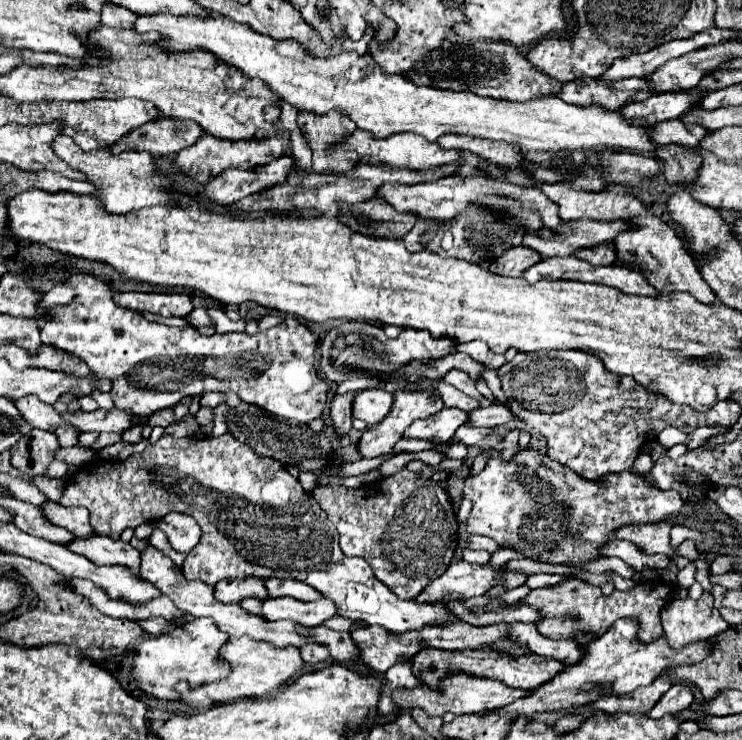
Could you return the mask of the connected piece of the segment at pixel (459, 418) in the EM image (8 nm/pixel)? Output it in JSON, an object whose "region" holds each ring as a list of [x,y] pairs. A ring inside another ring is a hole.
{"region":[[[443,408],[431,418],[415,420],[407,430],[405,438],[423,438],[431,442],[447,442],[455,430],[467,422],[467,412],[459,408]]]}

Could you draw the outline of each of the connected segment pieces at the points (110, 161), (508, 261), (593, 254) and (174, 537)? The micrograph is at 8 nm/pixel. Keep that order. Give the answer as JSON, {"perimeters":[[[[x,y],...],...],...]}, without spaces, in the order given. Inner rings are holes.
{"perimeters":[[[[59,134],[51,142],[51,148],[71,168],[85,174],[89,184],[95,186],[95,198],[99,198],[103,202],[107,212],[125,214],[125,212],[139,210],[139,208],[145,208],[145,206],[171,202],[171,198],[163,190],[171,190],[173,184],[167,176],[163,176],[159,170],[155,170],[153,156],[149,152],[121,152],[121,154],[111,154],[107,150],[85,152],[71,138],[67,138],[63,134]]],[[[511,246],[505,254],[489,260],[489,268],[501,276],[521,276],[529,266],[539,262],[539,254],[527,246]]],[[[599,244],[599,246],[591,246],[587,250],[575,250],[575,256],[579,260],[585,260],[593,266],[609,266],[615,262],[615,244]]],[[[167,514],[167,518],[159,520],[159,528],[167,534],[171,546],[177,552],[189,552],[201,538],[201,530],[199,524],[195,522],[195,518],[187,516],[187,514]]]]}

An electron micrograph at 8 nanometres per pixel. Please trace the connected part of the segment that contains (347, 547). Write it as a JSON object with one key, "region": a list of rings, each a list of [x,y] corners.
{"region":[[[403,468],[401,472],[377,480],[361,488],[345,486],[319,486],[311,492],[327,518],[339,532],[339,544],[345,556],[361,556],[369,562],[375,576],[391,588],[399,598],[413,600],[433,578],[439,578],[451,566],[459,546],[459,524],[447,492],[433,480],[423,478],[419,472]]]}

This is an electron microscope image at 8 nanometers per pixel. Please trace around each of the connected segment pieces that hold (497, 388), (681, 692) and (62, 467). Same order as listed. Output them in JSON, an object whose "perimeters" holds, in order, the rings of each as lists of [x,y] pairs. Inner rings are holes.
{"perimeters":[[[[481,364],[481,366],[483,366],[483,374],[487,376],[485,380],[487,380],[487,386],[489,386],[489,390],[495,394],[495,398],[497,398],[499,402],[503,402],[503,404],[505,404],[505,396],[503,396],[503,390],[501,390],[501,382],[499,382],[499,378],[497,378],[497,372],[495,372],[493,368],[485,366],[485,364]]],[[[673,684],[663,694],[663,698],[659,698],[657,706],[647,712],[647,716],[649,718],[663,718],[665,714],[679,714],[679,712],[687,710],[691,706],[691,702],[693,702],[691,690],[683,684]]],[[[53,460],[51,466],[49,466],[49,470],[47,470],[47,474],[49,474],[51,478],[63,478],[63,476],[67,474],[67,470],[69,470],[69,464],[67,464],[67,462]]]]}

